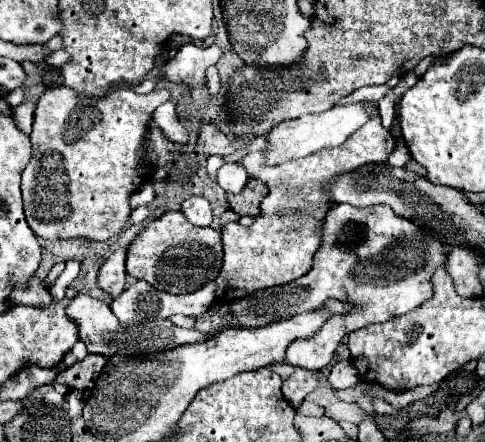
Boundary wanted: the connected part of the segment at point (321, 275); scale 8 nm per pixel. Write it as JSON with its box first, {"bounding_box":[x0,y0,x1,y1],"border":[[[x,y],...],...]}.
{"bounding_box":[231,203,449,371],"border":[[[333,203],[325,217],[323,247],[313,259],[307,275],[271,289],[261,289],[231,305],[231,323],[241,327],[261,327],[273,321],[289,319],[303,311],[323,307],[327,297],[353,303],[355,309],[343,317],[331,317],[313,339],[299,339],[287,349],[287,365],[321,371],[331,361],[343,335],[361,329],[369,323],[383,323],[397,315],[409,313],[433,297],[433,271],[445,267],[449,247],[439,239],[425,237],[423,231],[409,219],[393,213],[389,205],[367,207],[365,219],[339,221],[339,205]]]}

